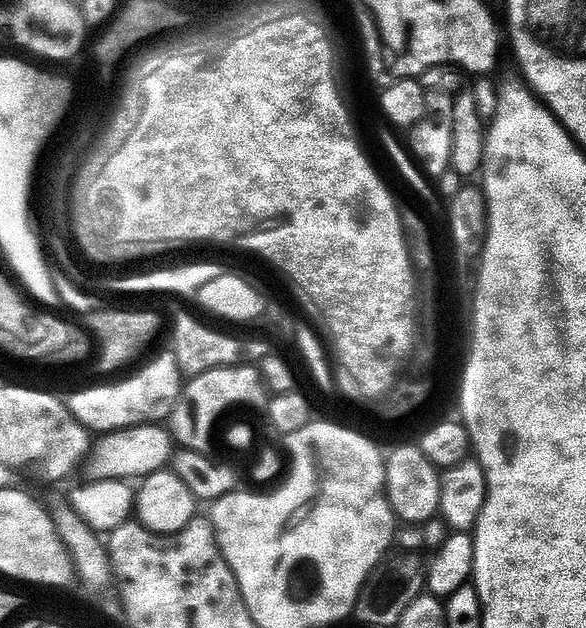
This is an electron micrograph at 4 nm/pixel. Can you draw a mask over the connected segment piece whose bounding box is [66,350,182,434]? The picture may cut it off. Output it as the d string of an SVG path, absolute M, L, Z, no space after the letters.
M170 350L158 353L137 372L123 376L109 379L109 384L92 384L89 388L80 388L66 396L69 411L90 433L122 432L125 428L138 428L141 424L167 421L171 417L172 407L180 401L182 373Z

